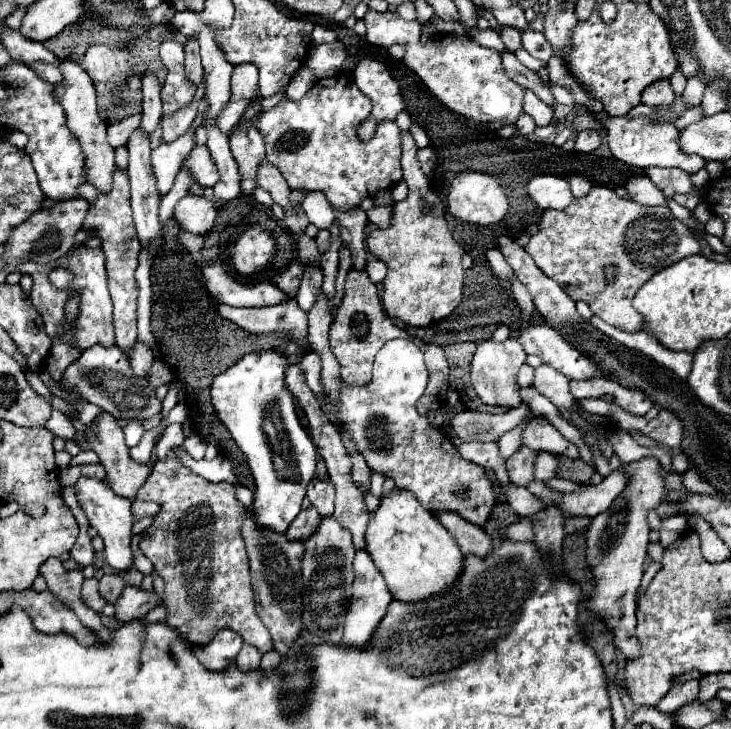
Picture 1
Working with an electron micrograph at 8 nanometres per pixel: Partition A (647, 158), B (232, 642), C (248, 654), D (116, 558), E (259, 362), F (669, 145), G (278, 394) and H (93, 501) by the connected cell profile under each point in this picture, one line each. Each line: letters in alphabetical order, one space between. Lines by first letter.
A F
B
C
D H
E G

